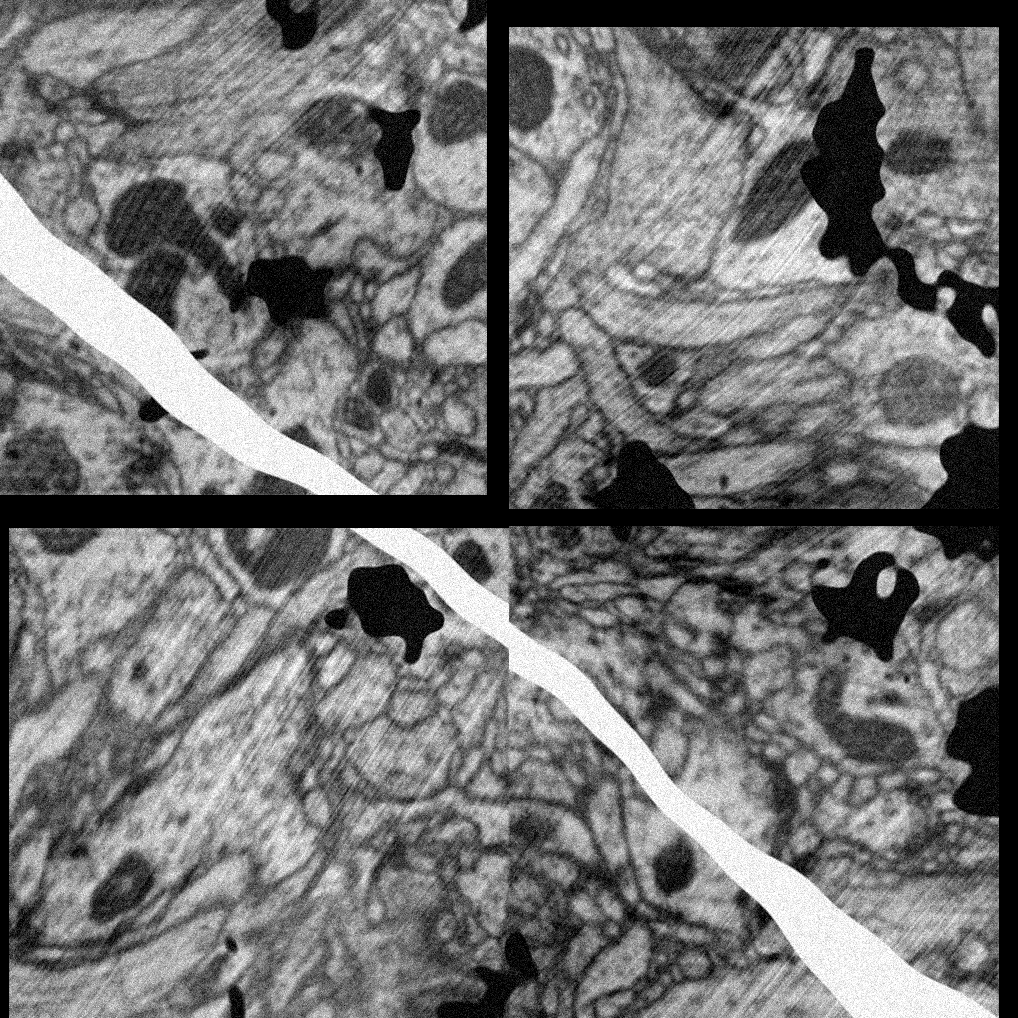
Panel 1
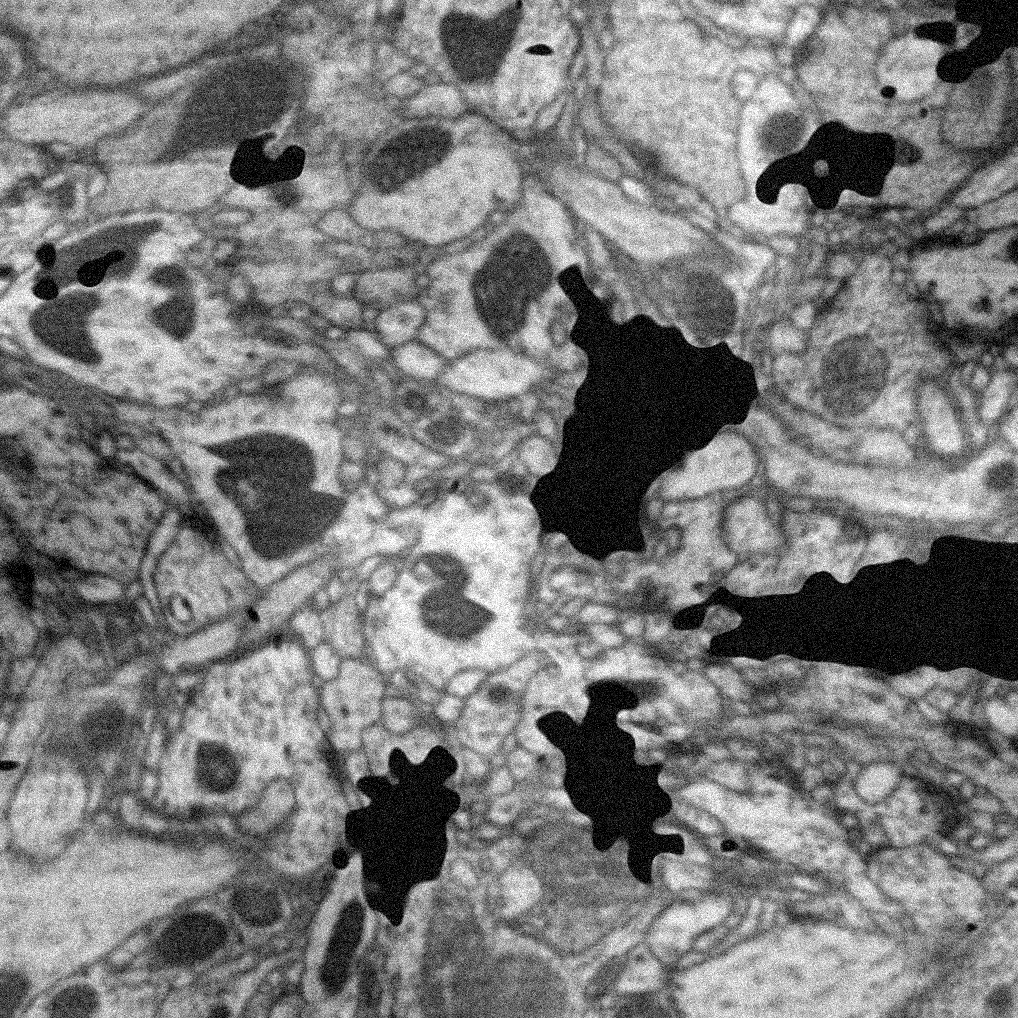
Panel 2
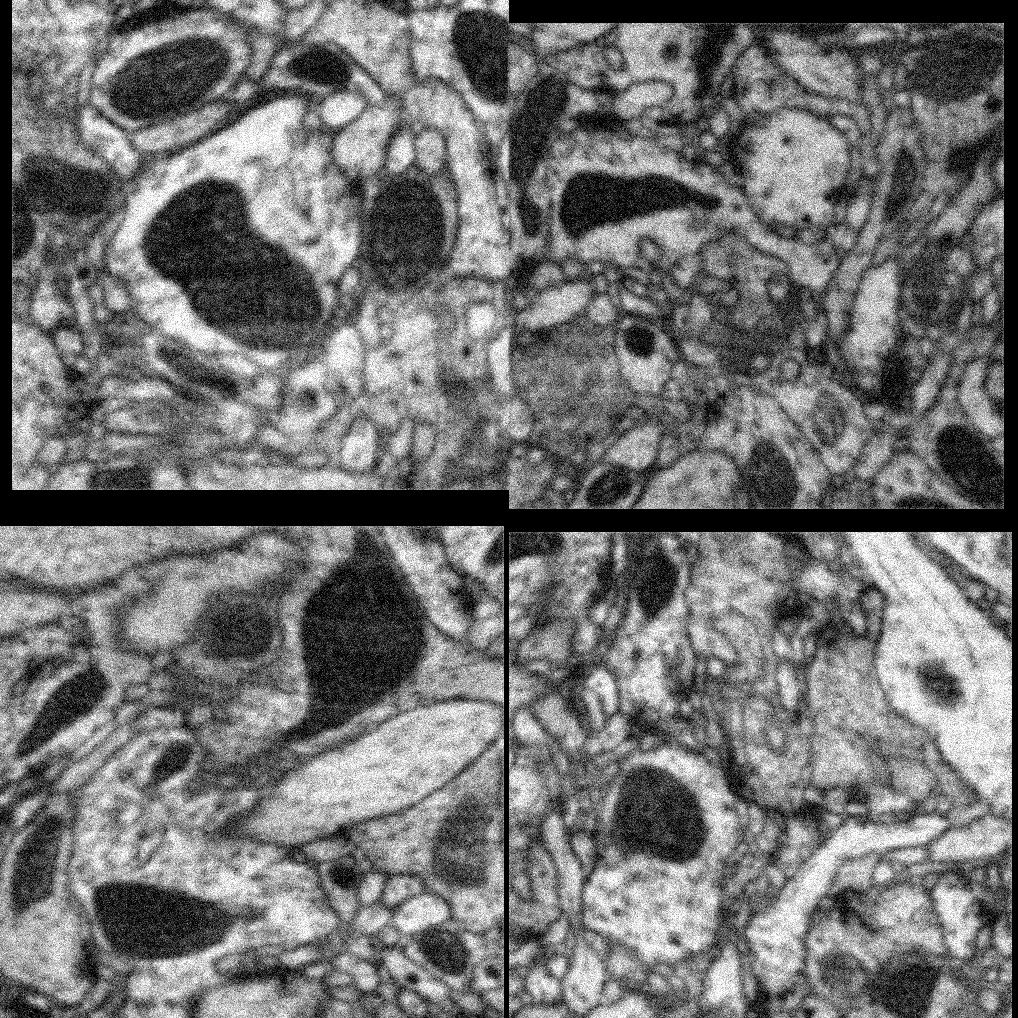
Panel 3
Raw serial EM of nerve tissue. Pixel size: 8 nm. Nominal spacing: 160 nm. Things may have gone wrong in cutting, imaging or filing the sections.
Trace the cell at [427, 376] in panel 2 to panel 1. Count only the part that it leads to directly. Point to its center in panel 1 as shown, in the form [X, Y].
[394, 341]

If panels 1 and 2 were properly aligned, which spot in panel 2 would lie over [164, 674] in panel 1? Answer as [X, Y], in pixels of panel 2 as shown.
[190, 610]

